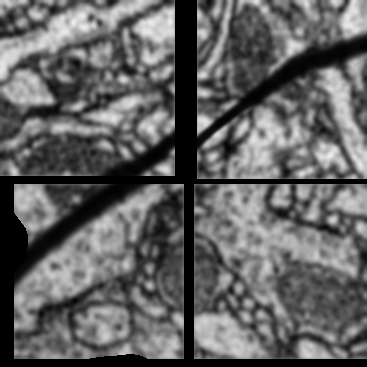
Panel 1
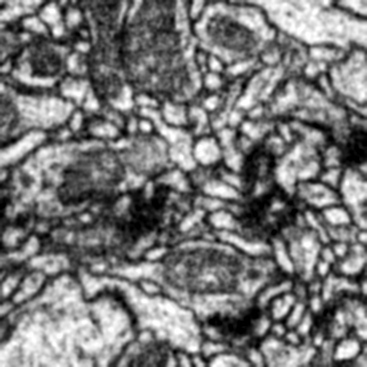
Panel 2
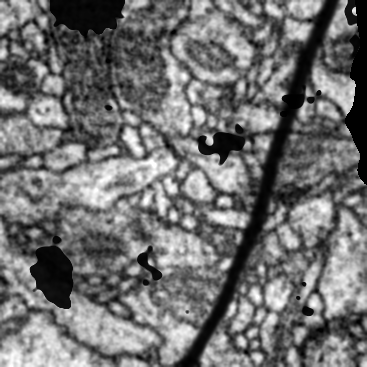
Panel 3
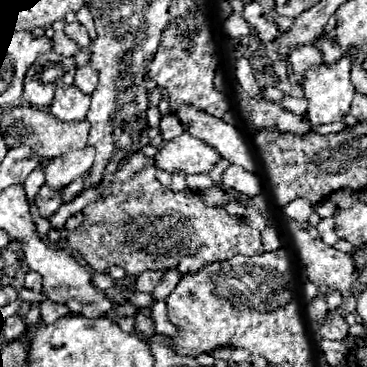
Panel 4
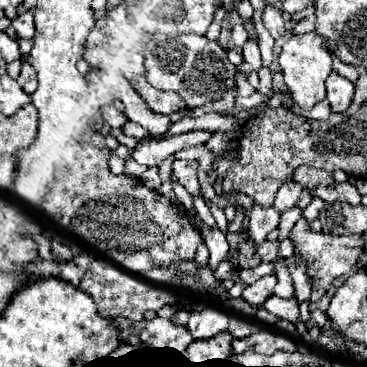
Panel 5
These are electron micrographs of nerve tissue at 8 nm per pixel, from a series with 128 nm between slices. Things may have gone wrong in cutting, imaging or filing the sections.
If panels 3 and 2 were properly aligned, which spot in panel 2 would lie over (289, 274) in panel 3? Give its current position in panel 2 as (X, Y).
(347, 251)

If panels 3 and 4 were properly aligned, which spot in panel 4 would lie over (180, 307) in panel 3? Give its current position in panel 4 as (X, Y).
(219, 292)

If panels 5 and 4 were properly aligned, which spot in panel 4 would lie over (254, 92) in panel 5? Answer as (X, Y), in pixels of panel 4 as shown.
(266, 113)

